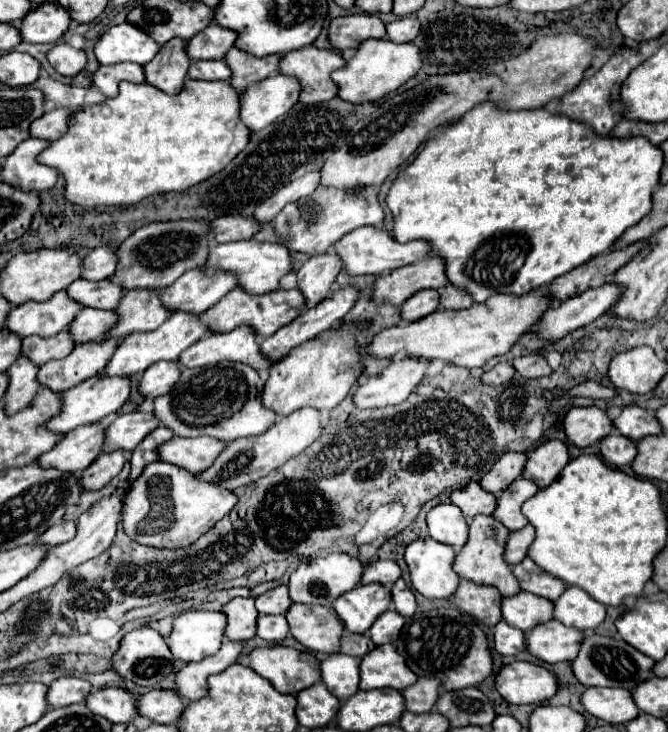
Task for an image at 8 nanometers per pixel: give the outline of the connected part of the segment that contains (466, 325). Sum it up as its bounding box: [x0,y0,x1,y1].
[367,291,551,367]

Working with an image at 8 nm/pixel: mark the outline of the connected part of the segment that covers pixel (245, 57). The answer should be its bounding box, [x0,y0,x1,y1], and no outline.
[225,47,281,91]

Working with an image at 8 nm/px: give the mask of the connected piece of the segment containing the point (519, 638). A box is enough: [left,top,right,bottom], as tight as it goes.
[495,621,525,655]

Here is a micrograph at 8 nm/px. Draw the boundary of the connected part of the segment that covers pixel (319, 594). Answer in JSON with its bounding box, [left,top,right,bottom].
[289,553,365,607]

